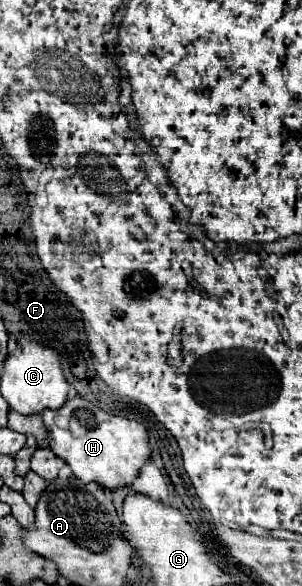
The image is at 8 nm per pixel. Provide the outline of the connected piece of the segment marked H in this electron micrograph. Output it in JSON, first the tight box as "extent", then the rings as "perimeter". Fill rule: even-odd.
{"extent":[43,397,151,489],"perimeter":[[[75,397],[59,411],[43,411],[43,423],[49,431],[51,451],[61,457],[83,483],[97,483],[103,489],[127,489],[133,485],[141,467],[151,459],[151,445],[145,427],[137,421],[107,413]]]}

